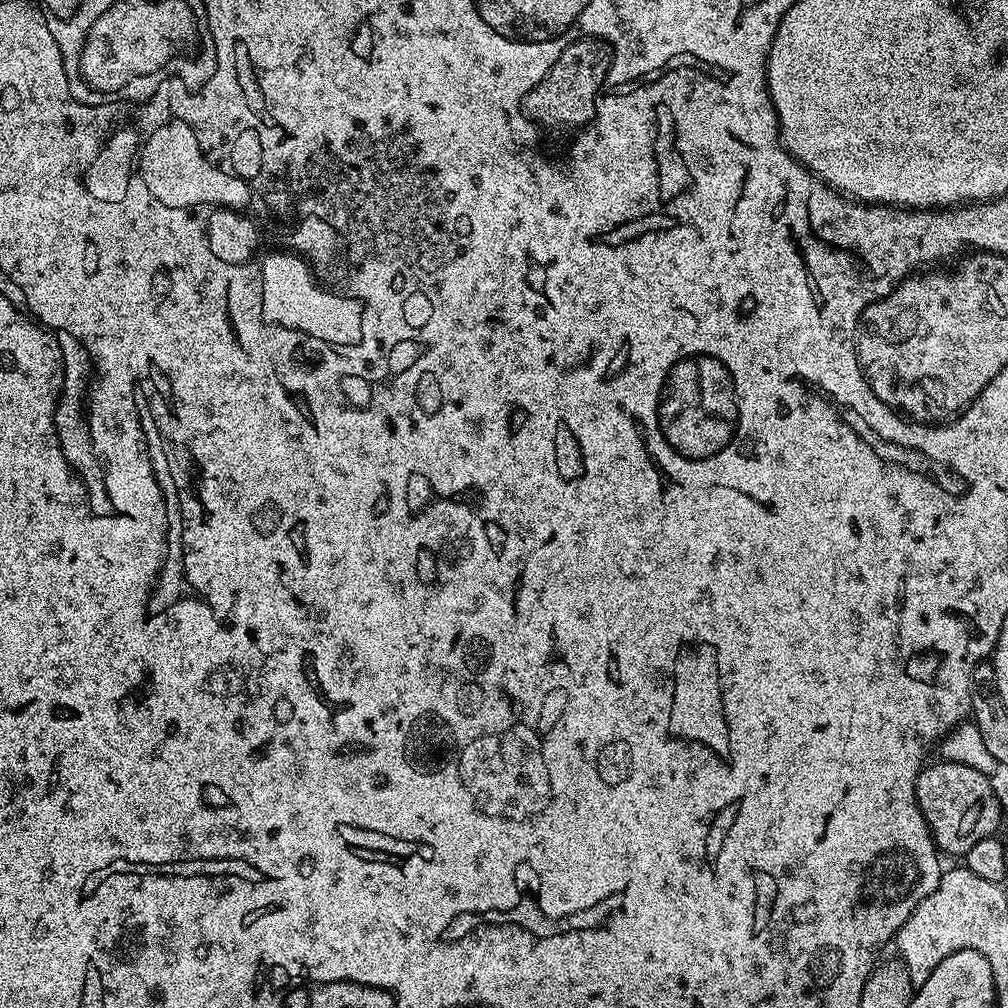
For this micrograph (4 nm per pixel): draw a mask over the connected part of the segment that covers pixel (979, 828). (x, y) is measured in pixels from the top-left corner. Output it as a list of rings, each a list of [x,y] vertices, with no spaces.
[[[949,760],[935,763],[920,769],[916,779],[916,801],[920,815],[926,818],[932,830],[937,849],[944,854],[953,852],[960,858],[974,846],[974,842],[982,842],[982,838],[995,836],[1001,831],[1000,800],[996,797],[993,781],[986,774]]]

